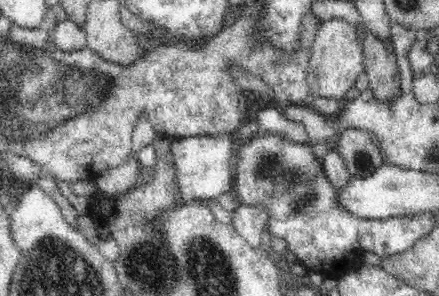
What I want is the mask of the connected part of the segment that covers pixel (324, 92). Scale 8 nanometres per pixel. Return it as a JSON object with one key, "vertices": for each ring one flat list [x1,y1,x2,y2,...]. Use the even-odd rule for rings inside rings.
{"vertices":[[333,18,322,20,312,46,307,81,310,94,327,99,345,100,345,93,355,85,359,74,364,71,363,43,357,27,347,20]]}

